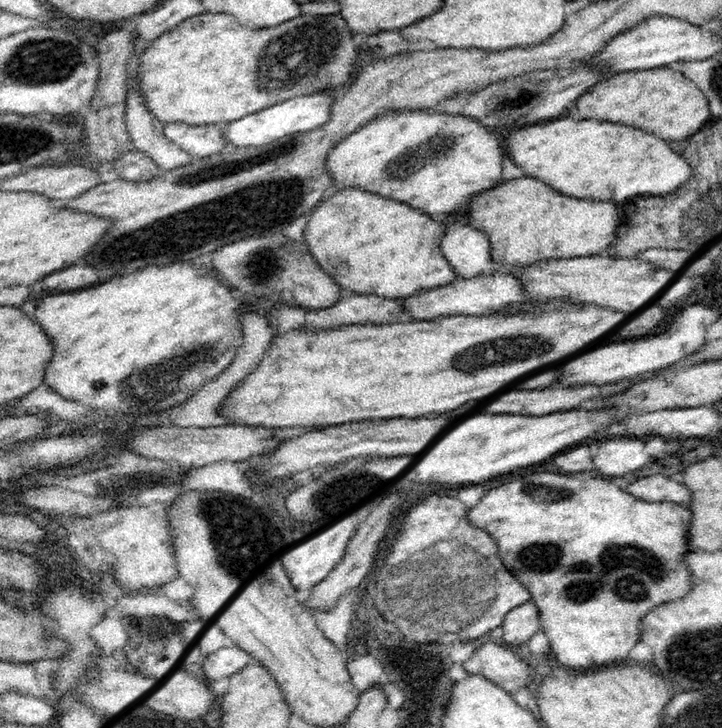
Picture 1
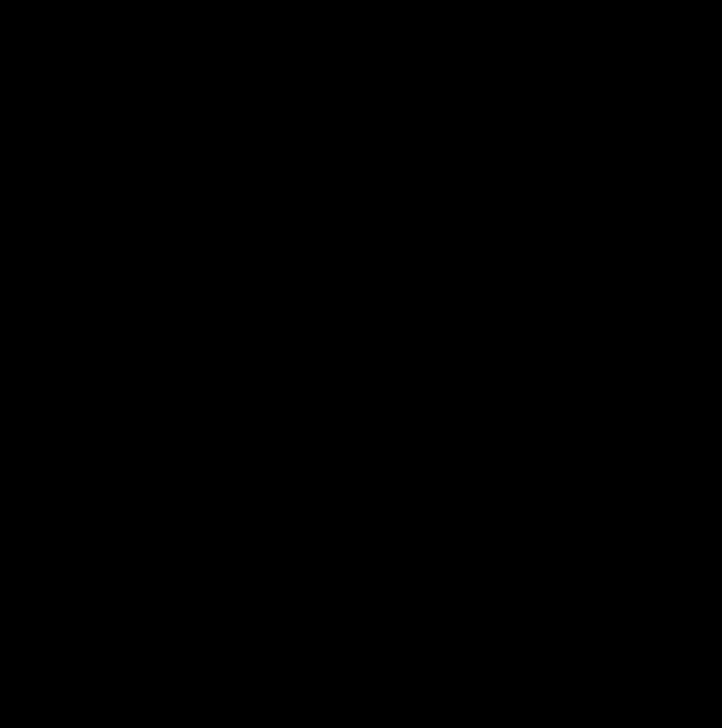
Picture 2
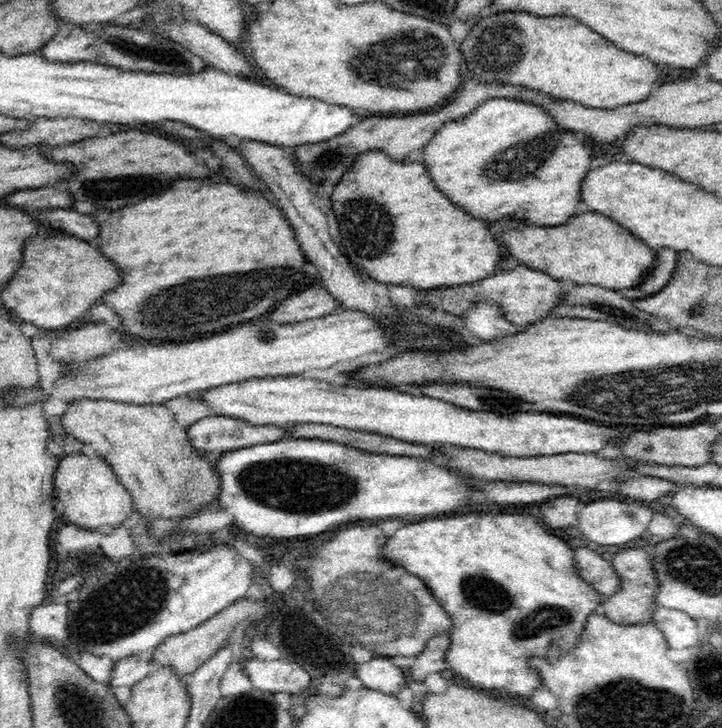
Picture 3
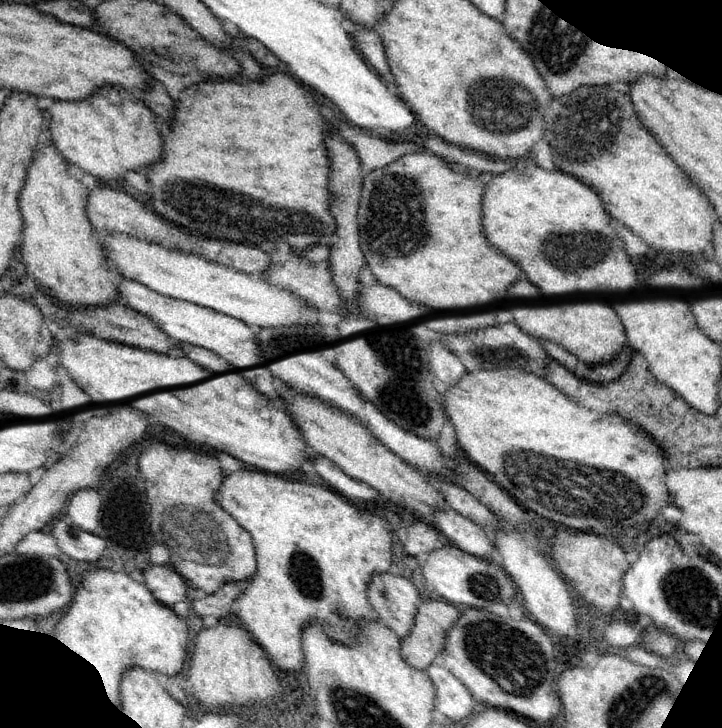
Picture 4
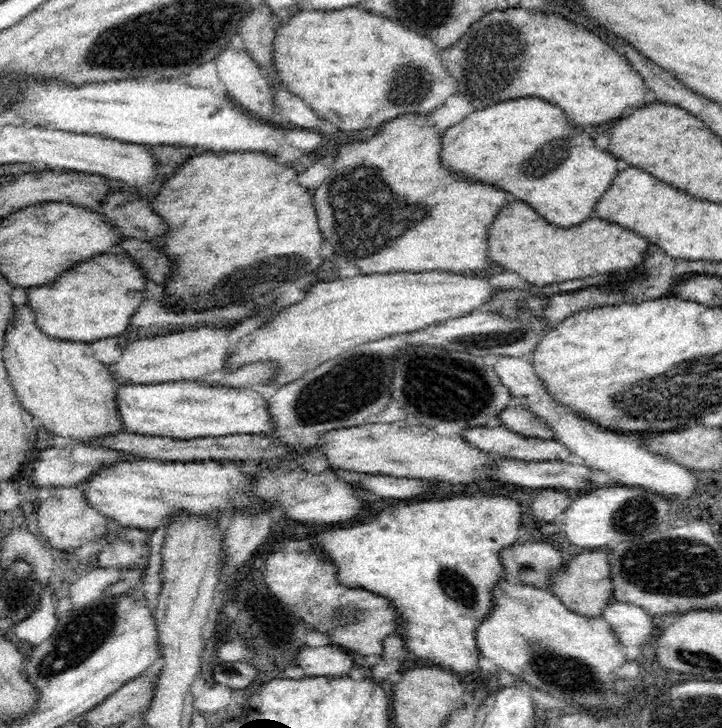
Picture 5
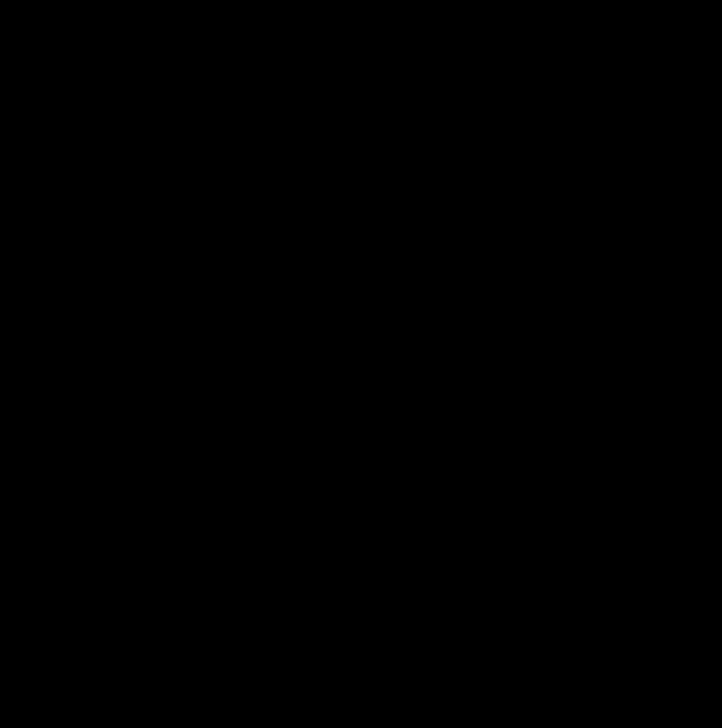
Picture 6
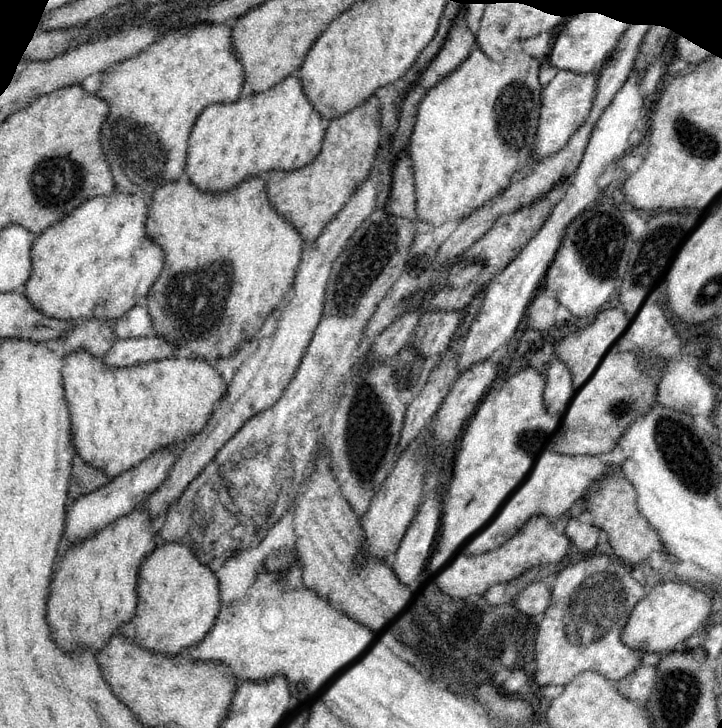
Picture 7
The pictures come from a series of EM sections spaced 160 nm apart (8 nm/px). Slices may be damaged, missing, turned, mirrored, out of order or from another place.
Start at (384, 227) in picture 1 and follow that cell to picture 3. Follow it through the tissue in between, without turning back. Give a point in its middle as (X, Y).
(401, 231)

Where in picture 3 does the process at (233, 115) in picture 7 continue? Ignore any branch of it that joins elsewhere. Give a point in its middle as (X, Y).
(507, 159)

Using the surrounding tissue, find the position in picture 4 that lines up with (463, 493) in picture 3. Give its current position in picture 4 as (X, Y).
(341, 484)

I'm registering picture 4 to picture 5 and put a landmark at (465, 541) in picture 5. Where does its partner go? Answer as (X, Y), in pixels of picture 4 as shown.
(327, 527)

